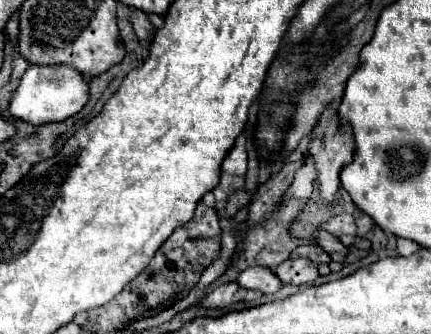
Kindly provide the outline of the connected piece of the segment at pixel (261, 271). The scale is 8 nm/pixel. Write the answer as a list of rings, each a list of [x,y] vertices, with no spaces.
[[[251,267],[251,269],[245,269],[237,283],[245,289],[257,289],[261,293],[275,293],[283,283],[279,281],[279,277],[275,277],[275,273],[271,273],[269,267]]]

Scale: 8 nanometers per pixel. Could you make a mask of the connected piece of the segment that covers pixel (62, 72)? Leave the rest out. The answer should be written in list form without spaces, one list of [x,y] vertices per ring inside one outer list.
[[[31,65],[23,75],[21,85],[13,93],[9,111],[17,119],[31,121],[33,125],[43,125],[73,117],[87,105],[87,101],[89,101],[89,81],[83,77],[83,73],[75,73],[71,65],[49,65],[49,67]]]

